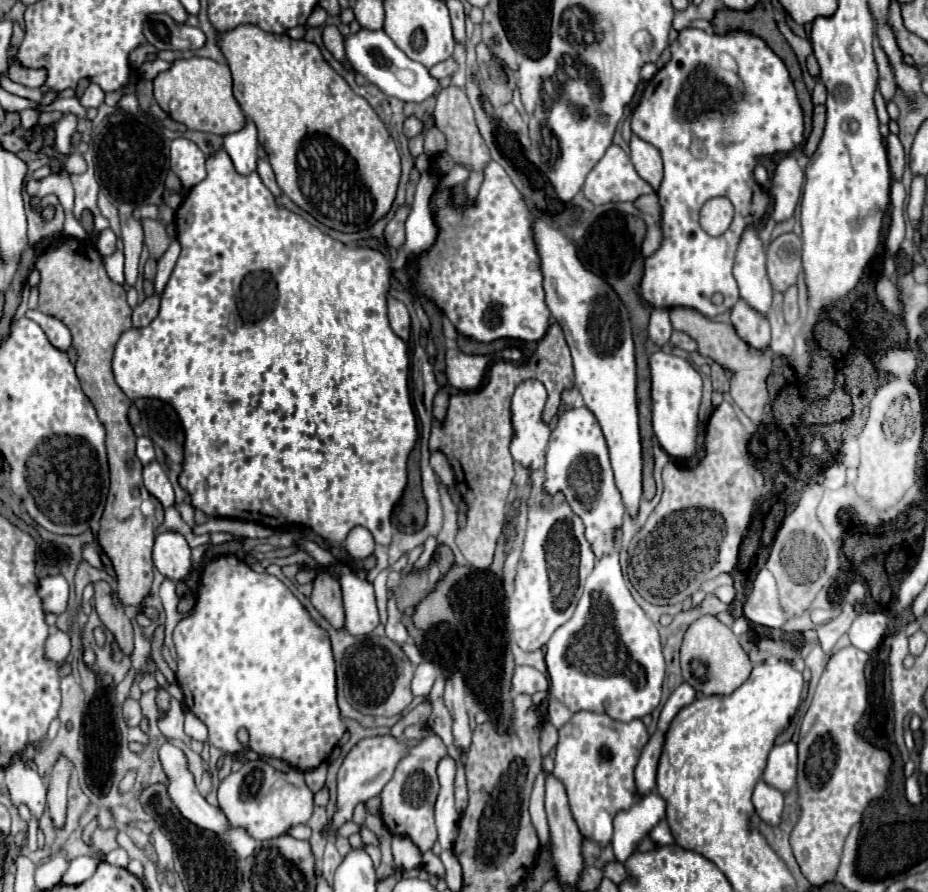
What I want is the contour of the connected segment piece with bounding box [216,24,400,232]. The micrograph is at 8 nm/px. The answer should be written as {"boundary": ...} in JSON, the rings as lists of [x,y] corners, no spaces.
{"boundary":[[[240,24],[232,30],[226,32],[216,32],[216,44],[220,48],[220,52],[224,54],[224,58],[228,60],[232,78],[234,78],[234,98],[240,104],[242,112],[246,116],[250,116],[250,120],[254,120],[256,128],[258,128],[258,142],[262,144],[264,152],[268,154],[268,160],[274,168],[276,174],[276,182],[278,186],[306,212],[310,212],[318,222],[340,230],[340,232],[358,232],[364,230],[366,226],[372,226],[376,220],[380,220],[392,206],[394,196],[396,196],[396,188],[398,188],[398,180],[400,180],[400,154],[396,150],[394,140],[390,138],[384,122],[380,120],[380,116],[374,112],[374,108],[358,94],[354,94],[354,90],[348,86],[348,82],[322,58],[320,48],[312,42],[306,40],[292,40],[286,34],[270,34],[264,32],[262,28],[254,26],[254,24]]]}

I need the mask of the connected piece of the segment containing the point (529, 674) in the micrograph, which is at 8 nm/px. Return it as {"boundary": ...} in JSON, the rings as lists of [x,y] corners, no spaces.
{"boundary":[[[516,666],[512,676],[512,690],[522,694],[534,694],[538,690],[548,690],[548,678],[532,666]]]}

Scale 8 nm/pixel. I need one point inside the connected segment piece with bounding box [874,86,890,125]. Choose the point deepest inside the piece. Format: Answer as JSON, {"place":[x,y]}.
{"place":[882,114]}

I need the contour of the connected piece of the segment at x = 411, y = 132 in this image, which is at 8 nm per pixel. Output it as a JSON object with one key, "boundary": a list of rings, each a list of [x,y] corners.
{"boundary":[[[414,116],[406,118],[406,122],[404,122],[404,134],[406,134],[408,138],[410,138],[410,136],[416,136],[416,134],[422,134],[422,130],[424,130],[422,120],[418,120],[418,118],[414,118]]]}

